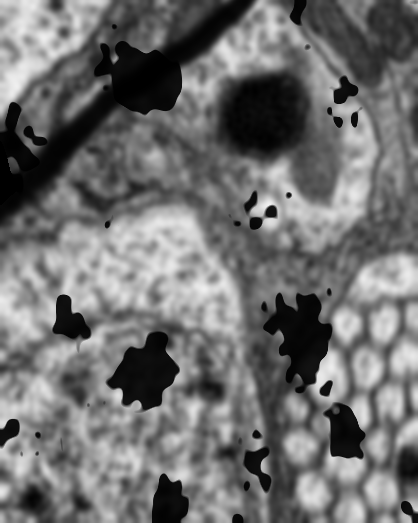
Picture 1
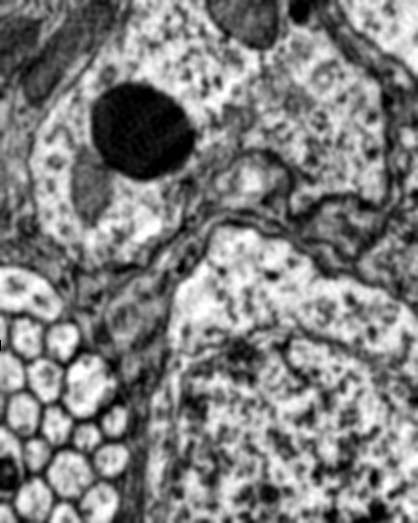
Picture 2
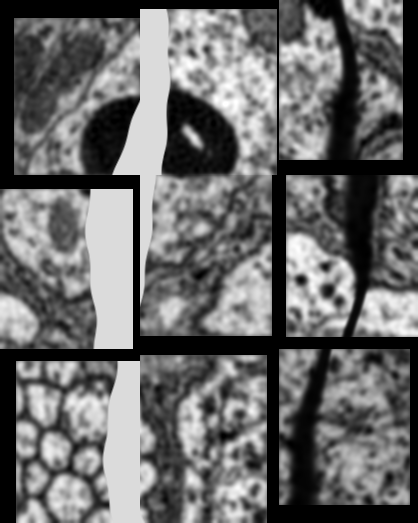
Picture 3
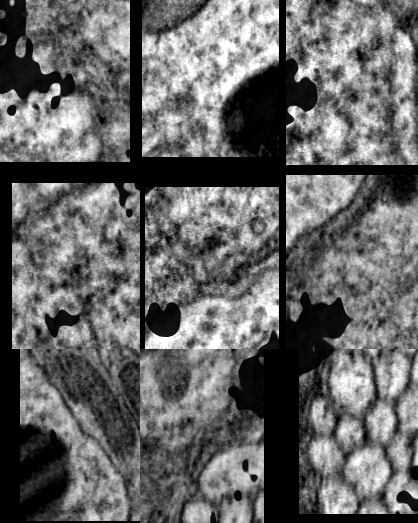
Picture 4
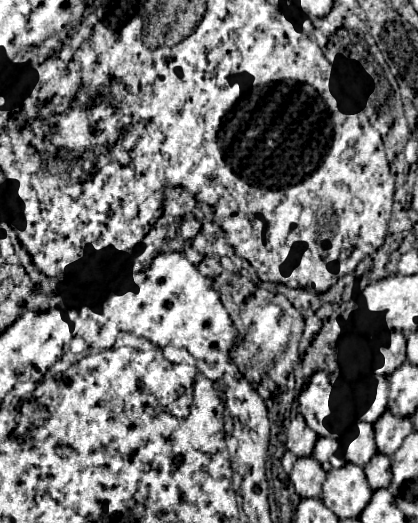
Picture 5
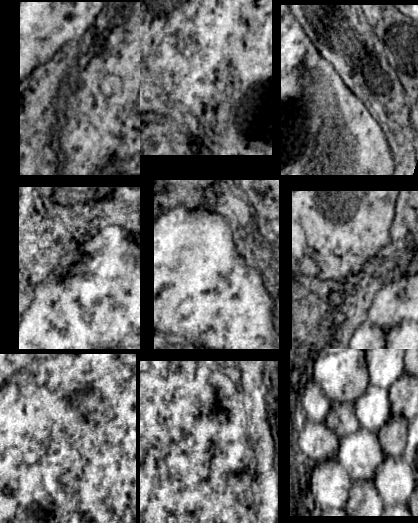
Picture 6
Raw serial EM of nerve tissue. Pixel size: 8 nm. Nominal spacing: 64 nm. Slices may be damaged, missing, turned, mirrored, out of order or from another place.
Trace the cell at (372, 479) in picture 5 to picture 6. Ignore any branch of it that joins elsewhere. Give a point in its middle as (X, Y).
(394, 434)

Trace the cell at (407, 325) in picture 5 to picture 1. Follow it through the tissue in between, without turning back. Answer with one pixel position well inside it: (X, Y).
(399, 276)

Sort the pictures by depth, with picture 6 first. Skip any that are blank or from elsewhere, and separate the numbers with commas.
6, 1, 2, 4, 3, 5

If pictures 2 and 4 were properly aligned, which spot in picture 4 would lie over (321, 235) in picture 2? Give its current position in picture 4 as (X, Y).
(240, 247)

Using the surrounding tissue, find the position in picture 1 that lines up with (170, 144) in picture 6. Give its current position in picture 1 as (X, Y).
(163, 148)

